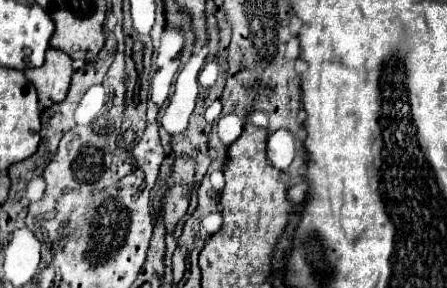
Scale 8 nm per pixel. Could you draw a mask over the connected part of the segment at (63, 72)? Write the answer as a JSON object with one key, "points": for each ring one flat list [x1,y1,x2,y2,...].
{"points":[[48,50,46,62,40,68,24,70,24,76,34,84,38,100,44,108,50,108,56,102,62,102,70,88,72,78,72,58,62,50]]}

